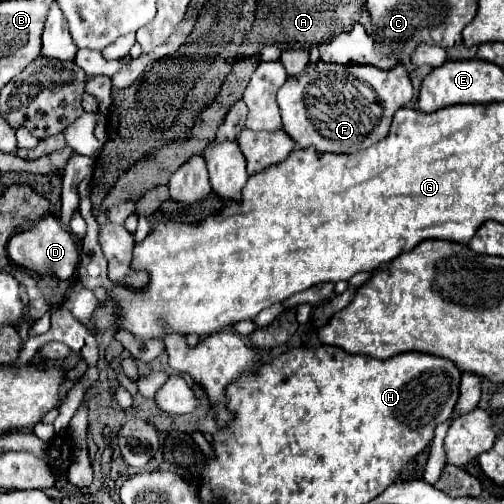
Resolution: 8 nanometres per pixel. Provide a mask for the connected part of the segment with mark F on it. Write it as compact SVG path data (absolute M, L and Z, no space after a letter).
M312 64L290 78L278 92L284 132L298 148L314 148L318 154L352 154L388 136L392 116L414 96L404 66L388 72L372 66Z

